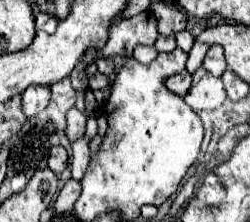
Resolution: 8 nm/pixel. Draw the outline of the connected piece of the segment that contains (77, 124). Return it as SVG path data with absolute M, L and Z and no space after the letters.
M71 108L67 112L67 128L65 128L65 132L67 132L67 138L71 142L79 140L85 134L85 122L87 122L87 116L83 112L79 112L77 108Z

